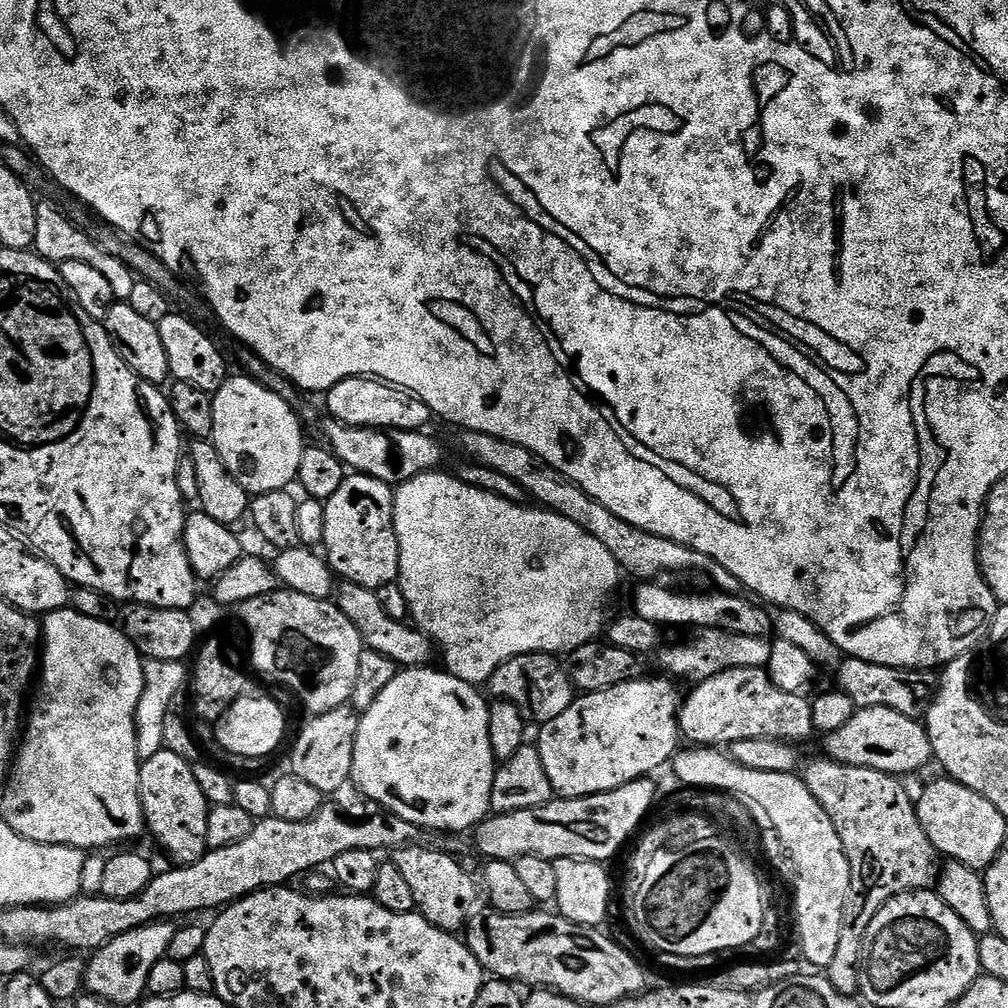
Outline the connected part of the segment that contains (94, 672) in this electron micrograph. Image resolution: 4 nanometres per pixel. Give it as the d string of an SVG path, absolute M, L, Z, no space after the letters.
M75 610L50 612L42 620L42 671L38 676L40 693L36 696L36 705L31 705L26 716L26 727L18 744L14 763L8 773L4 788L3 820L11 826L22 838L30 838L43 844L61 844L71 848L108 848L111 844L120 844L123 840L136 840L145 835L146 825L144 811L140 805L138 791L138 757L136 755L136 707L142 698L144 689L144 660L115 623L106 620L86 618Z

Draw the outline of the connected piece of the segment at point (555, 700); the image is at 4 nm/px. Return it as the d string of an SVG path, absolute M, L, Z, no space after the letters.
M547 652L510 657L502 662L502 666L498 666L498 670L494 670L492 676L487 677L486 684L489 688L487 691L492 691L496 700L509 700L518 706L524 721L529 725L536 724L532 726L542 726L558 718L558 714L569 708L574 699L574 689L562 669L561 661Z

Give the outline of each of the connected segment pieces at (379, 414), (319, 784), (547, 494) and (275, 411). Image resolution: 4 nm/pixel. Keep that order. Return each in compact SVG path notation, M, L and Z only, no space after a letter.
M352 376L338 382L326 393L328 399L327 415L341 424L355 428L402 428L420 430L427 420L433 419L432 411L413 392L392 391L392 388L380 388L380 384L364 384L364 376Z
M351 706L335 708L311 717L312 721L301 730L292 744L291 775L310 782L314 790L325 794L336 792L352 779L354 746L360 725L360 716Z
M464 430L459 435L461 446L472 455L469 457L475 463L494 470L498 474L506 474L506 478L518 482L518 486L522 486L531 499L533 496L536 499L533 501L539 507L558 513L562 518L574 522L574 526L582 526L582 530L586 530L591 536L598 538L598 542L602 542L602 546L606 546L606 550L610 550L610 554L614 554L614 558L620 563L621 569L627 575L629 572L632 576L644 576L640 578L660 578L663 572L701 572L702 575L709 576L716 583L713 585L719 591L737 594L745 591L744 584L738 582L738 578L734 578L734 574L730 574L730 570L726 570L726 566L714 562L714 558L710 558L690 546L674 542L670 538L662 538L658 534L650 534L638 526L630 526L630 522L622 522L622 518L618 518L618 514L610 514L610 510L606 510L606 506L602 506L602 502L590 498L590 494L583 492L570 478L566 478L558 470L554 470L554 466L550 466L550 462L538 458L538 454L534 454L514 442L506 442L502 438L490 434Z
M247 374L233 375L214 393L214 430L212 443L215 444L226 470L250 494L285 490L298 474L298 462L306 447L304 432L300 429L297 409L287 404Z

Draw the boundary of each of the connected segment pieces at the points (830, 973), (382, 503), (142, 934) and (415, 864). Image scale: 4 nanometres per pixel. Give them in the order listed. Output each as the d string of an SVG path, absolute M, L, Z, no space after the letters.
M819 758L813 764L805 763L802 768L802 779L805 786L810 790L810 794L814 794L814 798L818 798L818 802L822 806L822 810L826 810L826 814L830 818L830 822L834 822L834 830L838 830L838 838L842 838L842 846L846 858L850 862L850 874L852 881L850 882L850 890L846 898L846 906L842 914L842 931L838 934L838 950L834 953L834 962L830 962L830 966L826 970L826 979L830 982L830 986L834 986L834 990L838 990L838 994L843 996L855 997L860 991L860 959L864 953L864 935L870 926L870 922L874 918L874 914L878 914L878 910L882 910L882 906L886 906L886 902L890 902L896 896L901 896L904 892L922 892L932 890L937 887L940 878L940 869L942 867L942 857L937 852L935 846L930 842L930 838L926 834L926 830L921 826L920 819L916 813L914 796L911 796L895 775L888 775L884 772L879 772L876 769L870 768L852 768L849 764L839 764L837 760L827 758Z
M359 474L345 475L342 486L325 503L326 534L322 545L329 568L341 581L373 590L397 583L400 551L394 526L393 485Z
M172 922L148 924L144 928L130 930L95 949L91 953L92 961L87 961L84 970L85 989L91 995L110 1001L113 1006L132 1004L136 999L139 1001L147 993L150 970L154 970L154 962L167 957L167 948L177 929L177 925Z
M409 844L408 847L406 848L395 849L395 851L391 853L390 860L391 863L394 863L398 866L398 871L400 871L401 874L403 874L403 876L406 878L406 883L408 883L412 887L414 893L414 902L416 903L420 915L425 916L425 918L428 919L428 921L430 921L434 926L438 926L439 928L441 928L443 932L451 932L453 934L456 934L459 933L461 929L465 927L465 925L467 925L469 916L472 915L474 909L477 907L476 888L478 892L478 884L477 881L476 884L474 881L472 881L471 874L468 873L467 870L464 869L463 866L460 865L458 861L456 861L459 859L457 859L457 857L453 855L453 853L441 852L440 849L438 848L433 848L431 846L425 846L422 844Z

